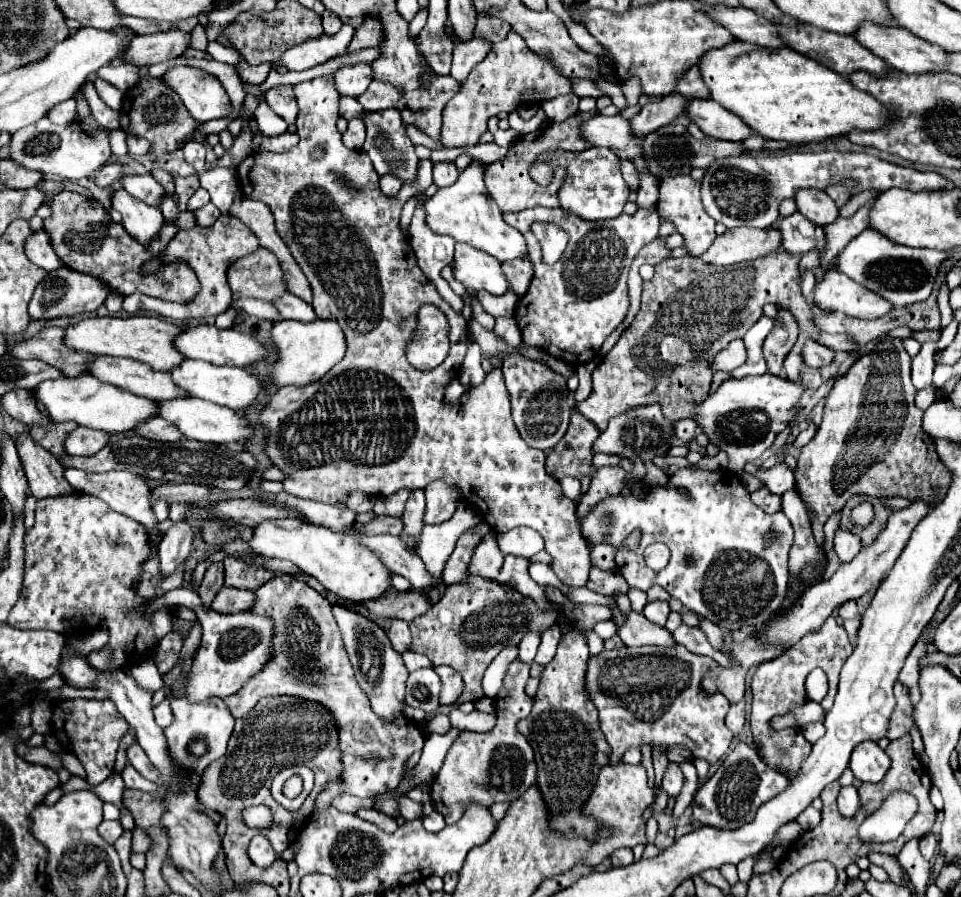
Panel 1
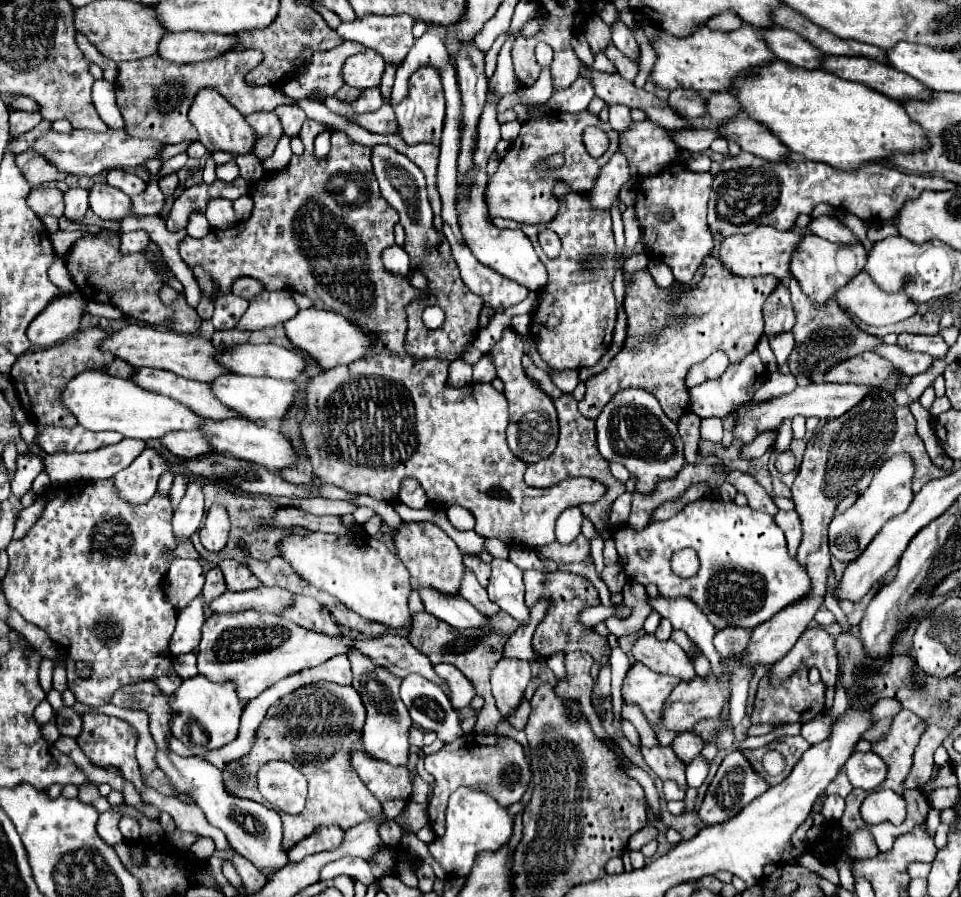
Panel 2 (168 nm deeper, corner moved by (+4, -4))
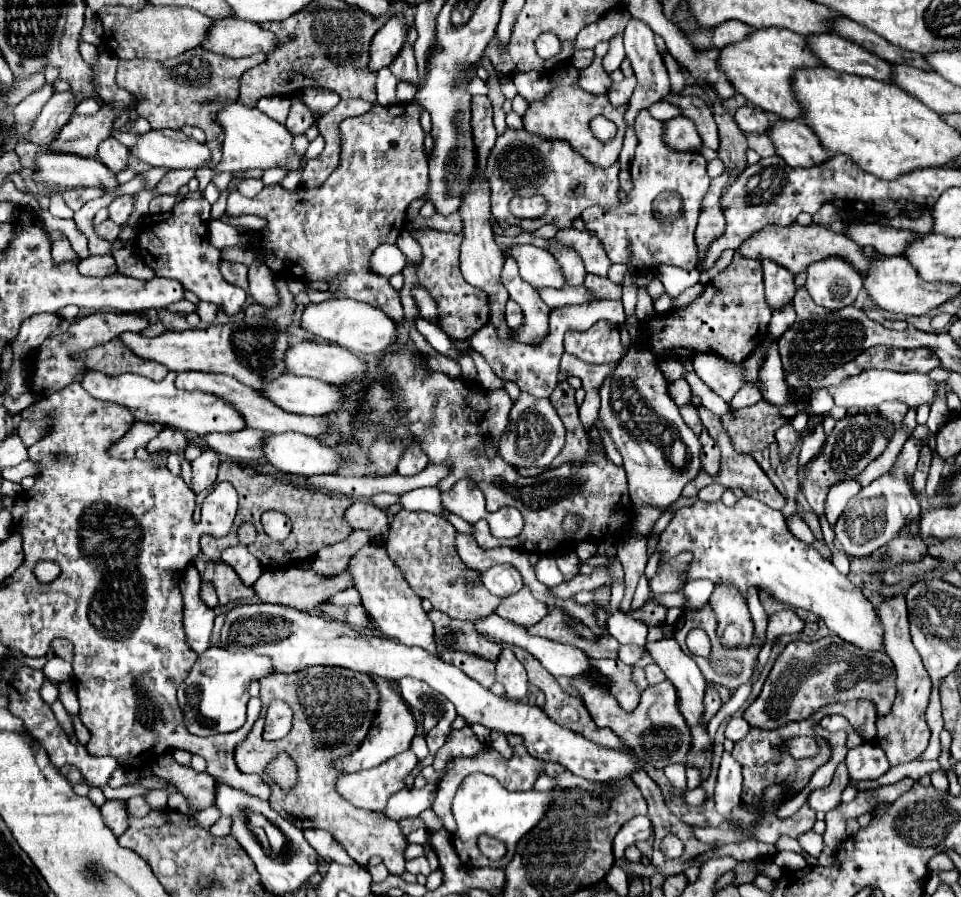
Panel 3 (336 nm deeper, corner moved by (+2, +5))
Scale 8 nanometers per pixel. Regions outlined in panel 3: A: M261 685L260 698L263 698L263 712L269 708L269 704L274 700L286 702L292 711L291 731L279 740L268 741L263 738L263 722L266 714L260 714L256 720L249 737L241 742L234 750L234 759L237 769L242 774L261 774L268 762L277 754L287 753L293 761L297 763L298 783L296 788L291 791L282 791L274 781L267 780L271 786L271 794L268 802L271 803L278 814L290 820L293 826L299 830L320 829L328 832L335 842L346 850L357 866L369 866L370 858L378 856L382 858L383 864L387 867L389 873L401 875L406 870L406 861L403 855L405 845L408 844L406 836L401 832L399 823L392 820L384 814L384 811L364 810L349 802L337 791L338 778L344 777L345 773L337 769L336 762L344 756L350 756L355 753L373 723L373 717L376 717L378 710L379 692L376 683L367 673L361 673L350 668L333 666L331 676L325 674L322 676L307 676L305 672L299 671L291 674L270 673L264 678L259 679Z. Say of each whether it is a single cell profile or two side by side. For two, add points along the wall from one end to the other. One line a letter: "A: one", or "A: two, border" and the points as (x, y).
A: one

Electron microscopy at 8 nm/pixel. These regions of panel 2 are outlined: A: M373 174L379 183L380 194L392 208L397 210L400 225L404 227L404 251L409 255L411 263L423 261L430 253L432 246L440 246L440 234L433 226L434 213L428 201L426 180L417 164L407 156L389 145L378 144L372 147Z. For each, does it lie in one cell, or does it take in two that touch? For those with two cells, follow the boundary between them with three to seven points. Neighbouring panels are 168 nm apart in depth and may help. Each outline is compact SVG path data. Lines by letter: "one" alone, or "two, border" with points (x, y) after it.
A: one

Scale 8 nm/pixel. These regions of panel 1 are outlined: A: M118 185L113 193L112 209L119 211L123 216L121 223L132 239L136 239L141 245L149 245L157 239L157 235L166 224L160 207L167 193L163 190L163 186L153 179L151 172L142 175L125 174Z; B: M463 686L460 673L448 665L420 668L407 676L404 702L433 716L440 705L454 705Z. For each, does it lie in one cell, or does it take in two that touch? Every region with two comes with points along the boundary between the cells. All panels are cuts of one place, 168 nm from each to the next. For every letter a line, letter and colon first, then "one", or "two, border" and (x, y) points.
A: two, border (118, 186), (121, 186), (139, 201), (159, 208)
B: two, border (433, 667), (440, 682), (438, 694), (438, 702), (440, 704)

